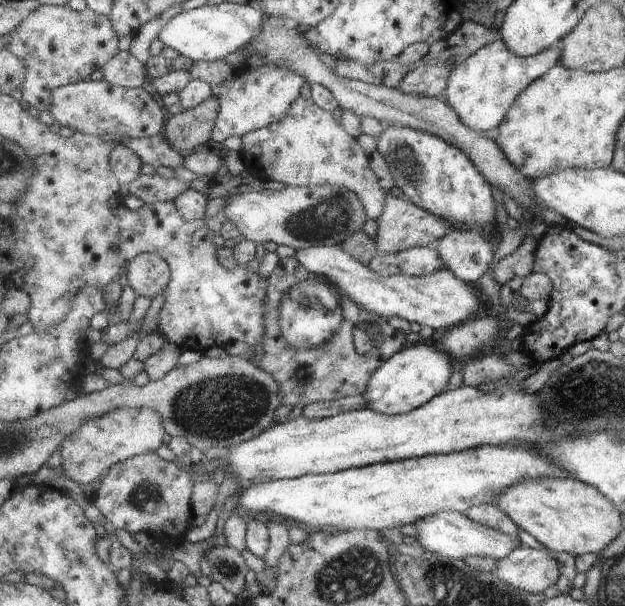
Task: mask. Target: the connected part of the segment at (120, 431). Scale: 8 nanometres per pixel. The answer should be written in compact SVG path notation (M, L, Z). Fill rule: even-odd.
M117 409L103 417L89 419L79 427L77 433L71 433L62 443L61 453L65 477L76 481L81 487L89 486L108 475L116 463L145 453L159 451L159 447L168 441L168 433L163 418L154 409Z

